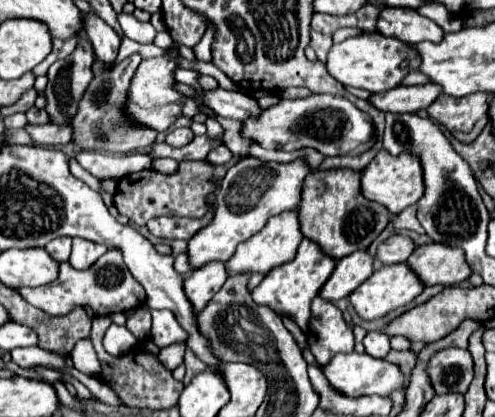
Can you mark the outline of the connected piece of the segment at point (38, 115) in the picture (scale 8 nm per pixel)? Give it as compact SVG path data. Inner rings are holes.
M31 106L25 114L27 114L27 122L31 122L31 124L45 124L45 122L49 122L47 120L47 112L39 110L35 106Z

